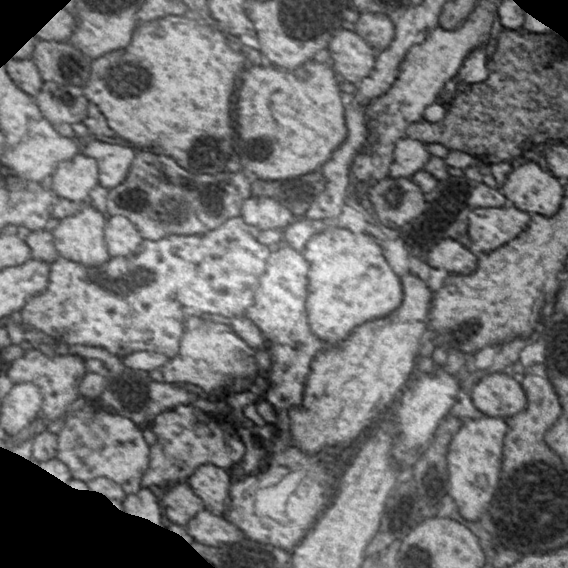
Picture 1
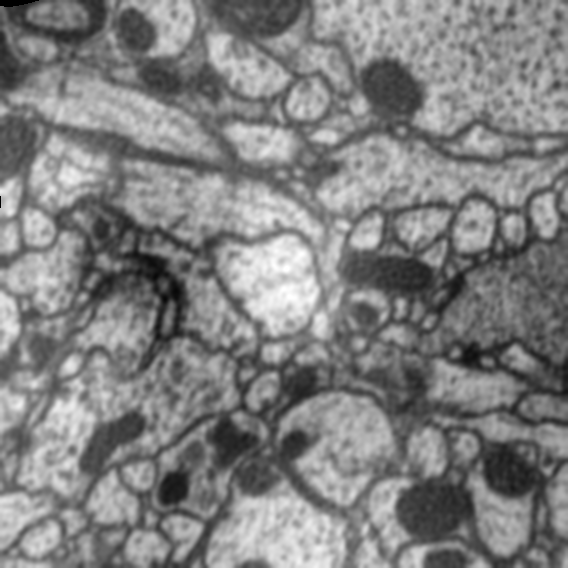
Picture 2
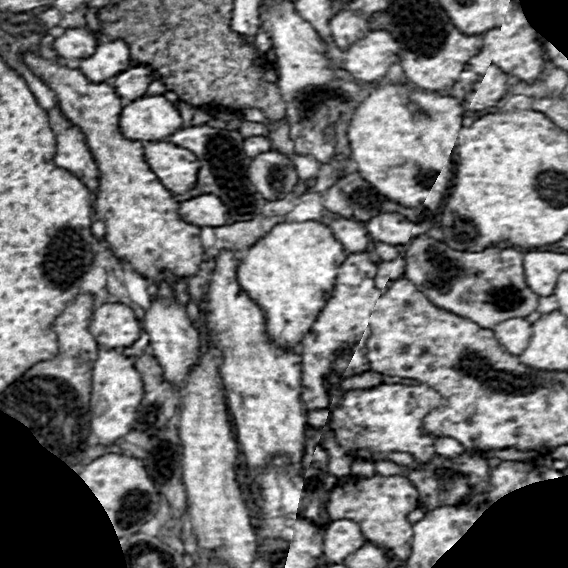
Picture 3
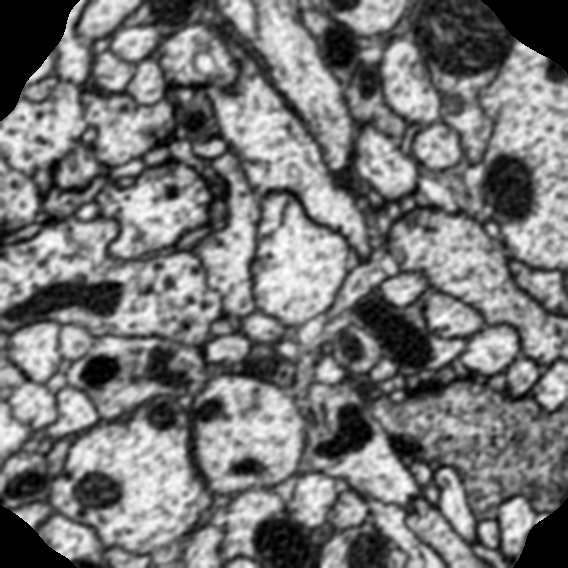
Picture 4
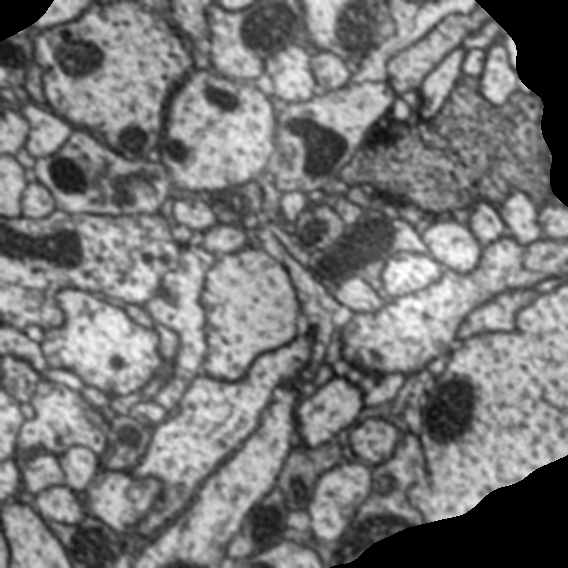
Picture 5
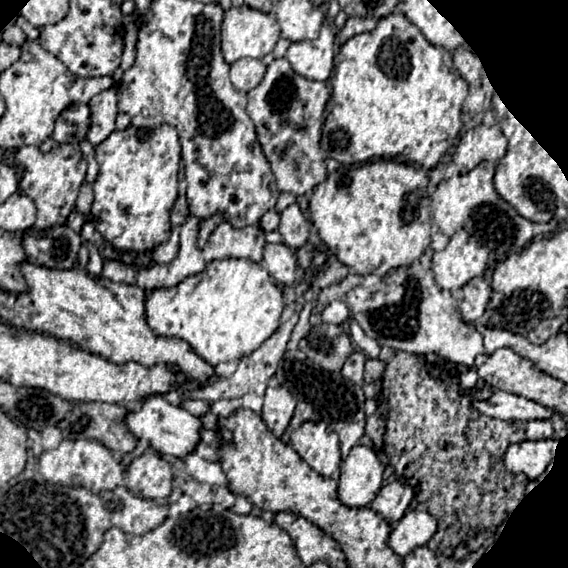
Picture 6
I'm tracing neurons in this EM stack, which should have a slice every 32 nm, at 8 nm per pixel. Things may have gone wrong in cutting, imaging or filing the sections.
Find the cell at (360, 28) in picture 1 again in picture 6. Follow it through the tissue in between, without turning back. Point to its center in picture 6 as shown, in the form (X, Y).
(471, 299)

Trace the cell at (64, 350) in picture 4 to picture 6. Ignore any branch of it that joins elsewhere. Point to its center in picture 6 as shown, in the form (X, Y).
(245, 72)

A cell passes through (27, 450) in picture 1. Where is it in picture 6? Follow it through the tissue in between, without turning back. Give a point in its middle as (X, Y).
(88, 39)

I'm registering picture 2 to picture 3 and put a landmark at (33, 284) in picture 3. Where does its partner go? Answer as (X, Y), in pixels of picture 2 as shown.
(381, 47)

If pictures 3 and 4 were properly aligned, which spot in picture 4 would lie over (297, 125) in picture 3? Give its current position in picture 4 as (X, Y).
(354, 405)

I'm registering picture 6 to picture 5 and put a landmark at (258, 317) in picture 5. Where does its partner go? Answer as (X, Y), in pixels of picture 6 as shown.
(220, 323)

